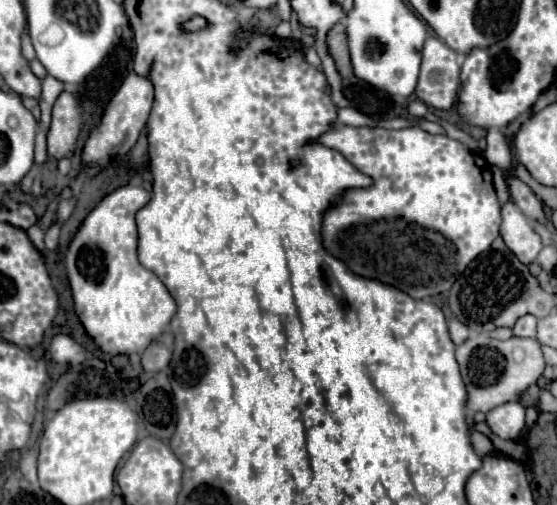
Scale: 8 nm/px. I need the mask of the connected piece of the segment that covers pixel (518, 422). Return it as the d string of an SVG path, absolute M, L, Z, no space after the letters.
M518 402L502 404L486 414L486 424L502 440L518 440L520 432L524 430L524 422L526 422L526 408Z

